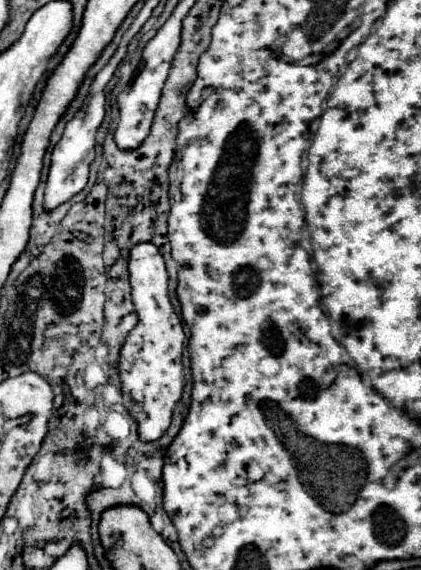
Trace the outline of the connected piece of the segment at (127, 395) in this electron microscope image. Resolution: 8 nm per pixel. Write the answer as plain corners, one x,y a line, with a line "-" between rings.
136,244
130,250
130,284
138,324
120,348
118,372
122,382
122,404
136,420
140,440
154,442
168,430
172,410
184,388
184,330
170,304
166,266
154,244

